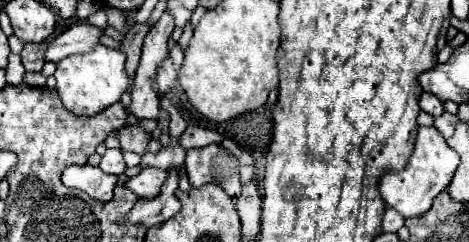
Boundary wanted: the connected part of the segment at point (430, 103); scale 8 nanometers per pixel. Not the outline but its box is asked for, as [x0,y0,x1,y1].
[420,93,444,117]

